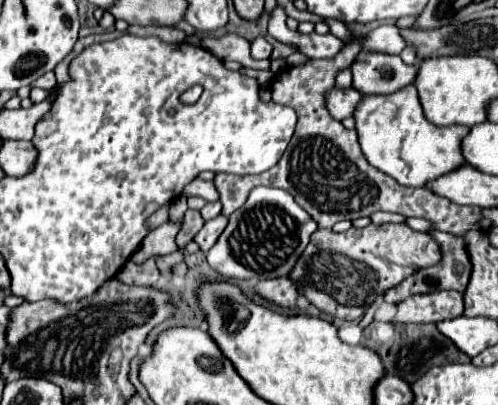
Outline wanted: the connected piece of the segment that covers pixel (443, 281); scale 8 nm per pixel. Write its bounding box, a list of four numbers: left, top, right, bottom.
[385,232,471,304]

